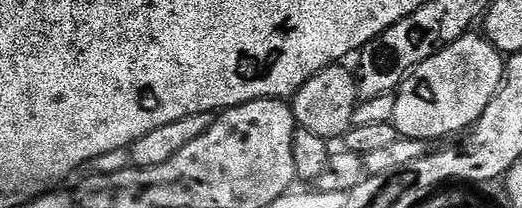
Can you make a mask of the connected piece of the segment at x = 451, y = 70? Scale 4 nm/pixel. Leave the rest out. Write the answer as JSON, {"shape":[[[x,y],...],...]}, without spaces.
{"shape":[[[467,34],[446,48],[433,52],[424,62],[420,62],[407,72],[406,79],[396,89],[396,114],[393,124],[398,127],[399,136],[408,136],[413,140],[432,142],[440,136],[450,136],[453,132],[465,133],[473,128],[475,122],[484,114],[488,102],[497,94],[504,83],[506,60],[485,35]]]}

